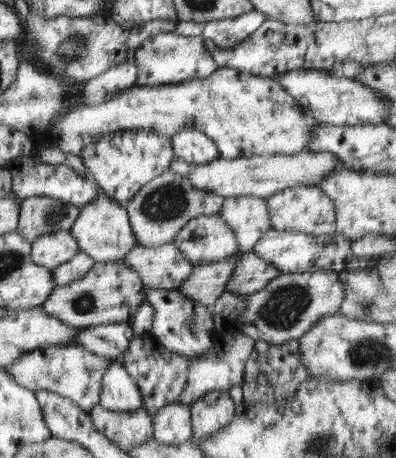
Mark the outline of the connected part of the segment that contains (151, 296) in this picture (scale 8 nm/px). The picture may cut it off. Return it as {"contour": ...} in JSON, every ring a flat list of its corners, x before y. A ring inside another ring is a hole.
{"contour":[[145,286,145,294,147,302,155,309,154,323,149,334,162,342,167,350,185,355,190,362,194,358,203,356,203,353,212,347,212,331,216,326,211,317,211,308,188,299,178,289,161,290],[188,320,192,320,190,327]]}

